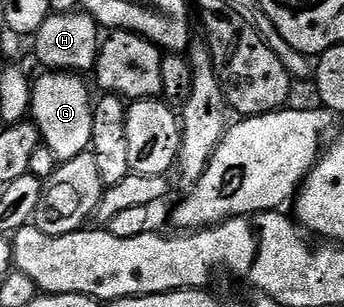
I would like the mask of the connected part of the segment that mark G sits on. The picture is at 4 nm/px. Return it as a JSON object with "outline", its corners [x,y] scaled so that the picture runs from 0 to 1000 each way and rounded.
{"outline":[[[140,228],[131,248],[102,251],[93,277],[90,388],[116,427],[125,479],[157,489],[166,524],[227,515],[267,479],[267,355],[273,313],[244,277],[247,251],[215,235]]]}

